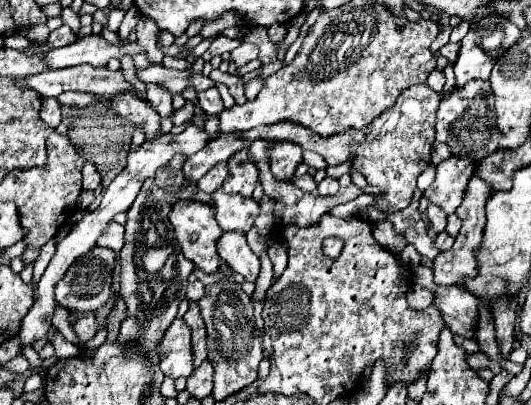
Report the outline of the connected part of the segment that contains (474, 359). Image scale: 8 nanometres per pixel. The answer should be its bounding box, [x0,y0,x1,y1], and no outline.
[466,352,502,375]

